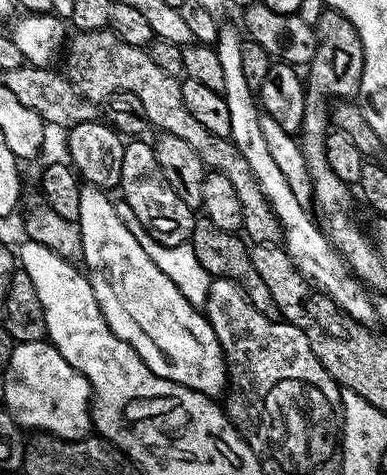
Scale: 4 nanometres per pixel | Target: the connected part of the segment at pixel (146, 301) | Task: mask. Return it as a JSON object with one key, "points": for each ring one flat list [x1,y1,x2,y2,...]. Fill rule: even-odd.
{"points":[[85,183,80,186,79,192,81,213,77,226,83,246,81,261,87,265,85,274,91,281,97,305,109,329,113,329,118,339,128,343,139,354,141,361,145,361,145,365,149,365,149,369,157,373,157,377,165,377,177,385,185,385,203,395,222,396,229,387,227,358,223,356,217,333,213,333,213,325,209,325,206,314,187,301,173,280,170,280,145,253,140,242,133,237,128,226,118,216,116,200,110,199,111,195,106,190]]}

